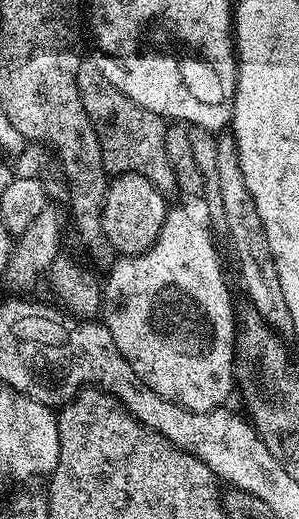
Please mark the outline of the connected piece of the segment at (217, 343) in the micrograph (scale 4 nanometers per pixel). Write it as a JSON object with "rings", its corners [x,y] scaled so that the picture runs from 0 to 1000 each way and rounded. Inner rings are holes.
{"rings":[[[565,401],[555,422],[542,430],[542,445],[528,445],[528,461],[482,487],[445,495],[405,493],[388,509],[375,513],[358,528],[361,543],[351,539],[341,549],[341,622],[381,645],[381,661],[395,676],[448,707],[448,715],[468,728],[512,750],[528,753],[555,769],[589,773],[599,780],[622,782],[635,792],[702,792],[732,788],[753,778],[749,773],[773,757],[783,757],[783,690],[789,684],[789,636],[796,632],[796,611],[776,605],[776,572],[763,566],[763,549],[749,543],[749,526],[736,520],[736,495],[722,489],[722,472],[709,466],[712,451],[699,435],[679,424],[666,426],[642,410],[615,403]]]}

